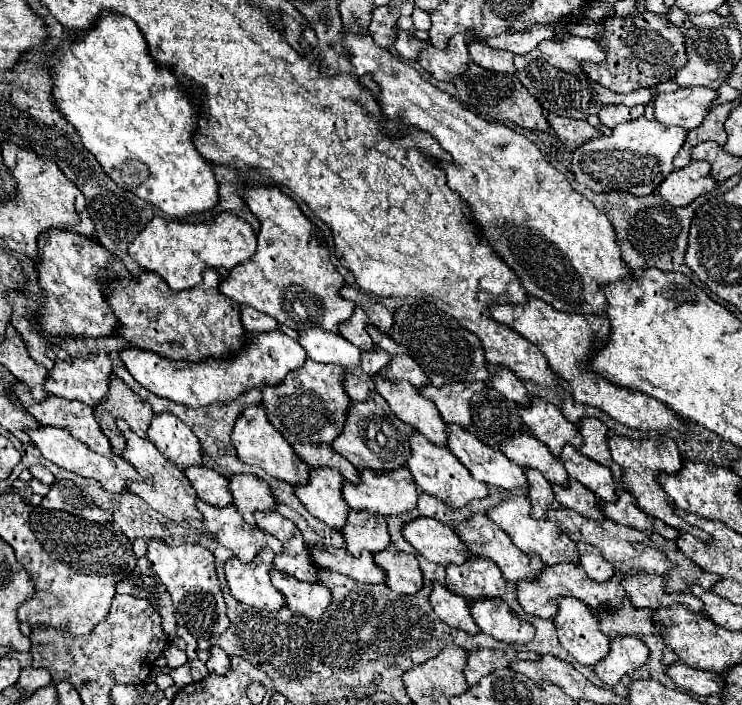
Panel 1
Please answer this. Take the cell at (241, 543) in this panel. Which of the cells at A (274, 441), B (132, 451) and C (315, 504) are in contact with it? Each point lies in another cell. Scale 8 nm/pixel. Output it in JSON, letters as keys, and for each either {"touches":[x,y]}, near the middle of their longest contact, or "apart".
{"A":"apart","B":{"touches":[198,510]},"C":"apart"}

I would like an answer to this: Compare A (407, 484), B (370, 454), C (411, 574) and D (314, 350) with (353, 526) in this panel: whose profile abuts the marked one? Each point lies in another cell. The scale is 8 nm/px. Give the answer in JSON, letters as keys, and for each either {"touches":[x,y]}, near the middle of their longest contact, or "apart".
{"A":{"touches":[368,511]},"B":"apart","C":{"touches":[382,549]},"D":"apart"}

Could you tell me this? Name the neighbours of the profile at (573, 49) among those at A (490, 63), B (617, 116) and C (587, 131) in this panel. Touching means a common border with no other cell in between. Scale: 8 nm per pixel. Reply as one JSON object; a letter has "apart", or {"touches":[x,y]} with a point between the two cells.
{"A":{"touches":[513,64]},"B":{"touches":[619,103]},"C":{"touches":[566,116]}}

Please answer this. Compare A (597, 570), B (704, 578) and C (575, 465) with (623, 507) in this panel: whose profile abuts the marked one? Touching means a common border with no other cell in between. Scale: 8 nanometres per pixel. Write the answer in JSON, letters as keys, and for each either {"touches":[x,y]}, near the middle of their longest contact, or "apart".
{"A":"apart","B":{"touches":[663,536]},"C":{"touches":[616,497]}}

